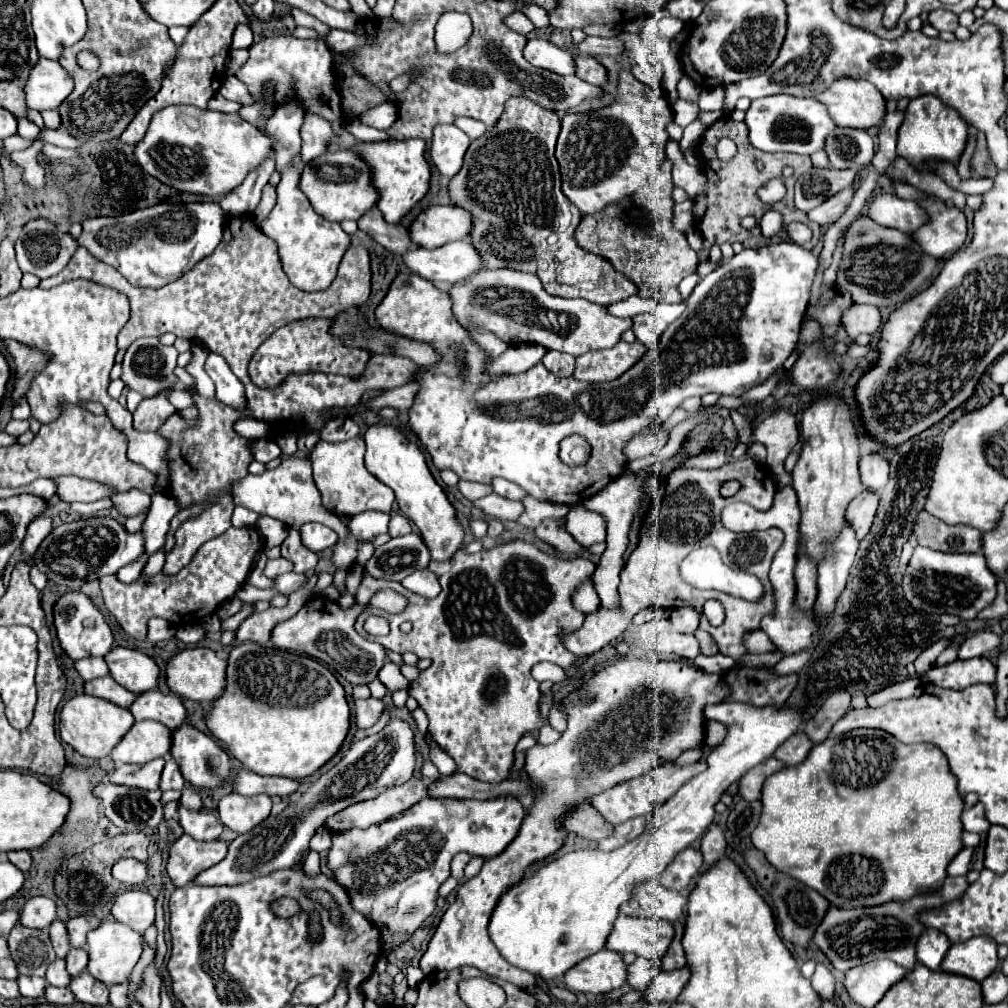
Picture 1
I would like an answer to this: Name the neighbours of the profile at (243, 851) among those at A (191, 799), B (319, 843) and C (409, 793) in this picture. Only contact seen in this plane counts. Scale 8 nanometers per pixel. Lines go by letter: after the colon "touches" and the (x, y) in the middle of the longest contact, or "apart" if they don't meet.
A: apart
B: touches (310, 840)
C: touches (368, 799)

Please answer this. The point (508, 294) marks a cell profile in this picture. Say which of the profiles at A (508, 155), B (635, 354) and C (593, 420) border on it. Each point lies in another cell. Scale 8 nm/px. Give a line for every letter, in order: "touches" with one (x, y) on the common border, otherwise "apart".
A: touches (544, 287)
B: touches (598, 349)
C: touches (452, 310)

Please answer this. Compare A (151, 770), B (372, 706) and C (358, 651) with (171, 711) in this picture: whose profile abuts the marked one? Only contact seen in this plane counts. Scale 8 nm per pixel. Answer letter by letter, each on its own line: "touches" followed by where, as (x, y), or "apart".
A: apart
B: apart
C: apart

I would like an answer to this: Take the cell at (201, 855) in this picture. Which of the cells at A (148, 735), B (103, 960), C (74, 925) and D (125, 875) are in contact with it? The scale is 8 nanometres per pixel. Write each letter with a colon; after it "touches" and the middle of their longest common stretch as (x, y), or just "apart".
A: apart
B: apart
C: apart
D: apart

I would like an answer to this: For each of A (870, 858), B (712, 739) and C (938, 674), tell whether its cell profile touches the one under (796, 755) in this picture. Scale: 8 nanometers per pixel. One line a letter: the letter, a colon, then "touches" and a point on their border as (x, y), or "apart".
A: touches (804, 759)
B: apart
C: apart

